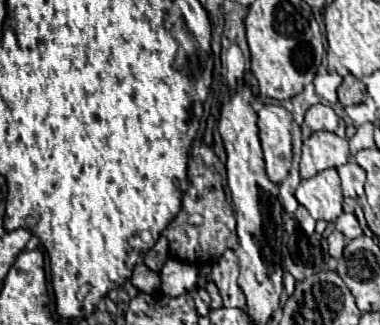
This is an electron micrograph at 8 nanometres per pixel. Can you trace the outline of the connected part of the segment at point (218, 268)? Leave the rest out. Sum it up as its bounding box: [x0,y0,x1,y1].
[211,251,245,307]

